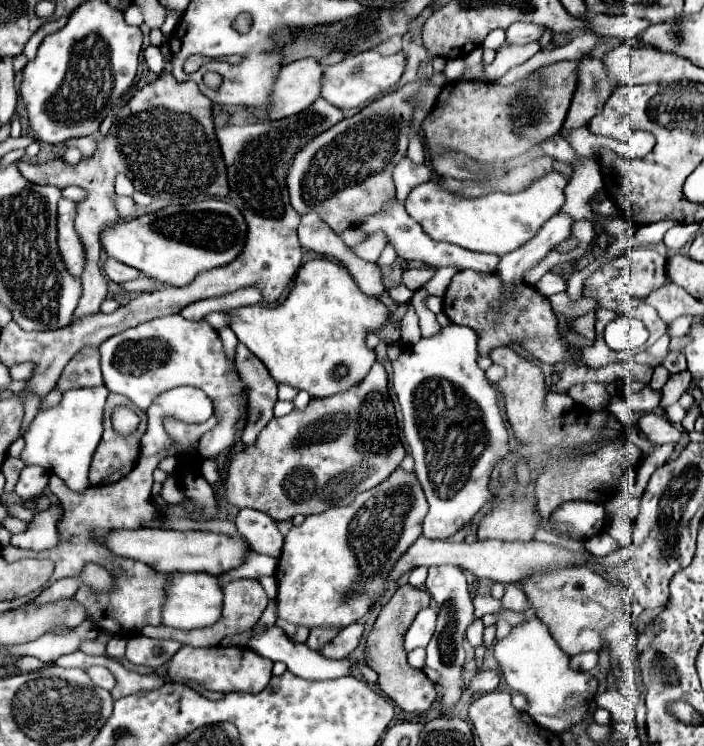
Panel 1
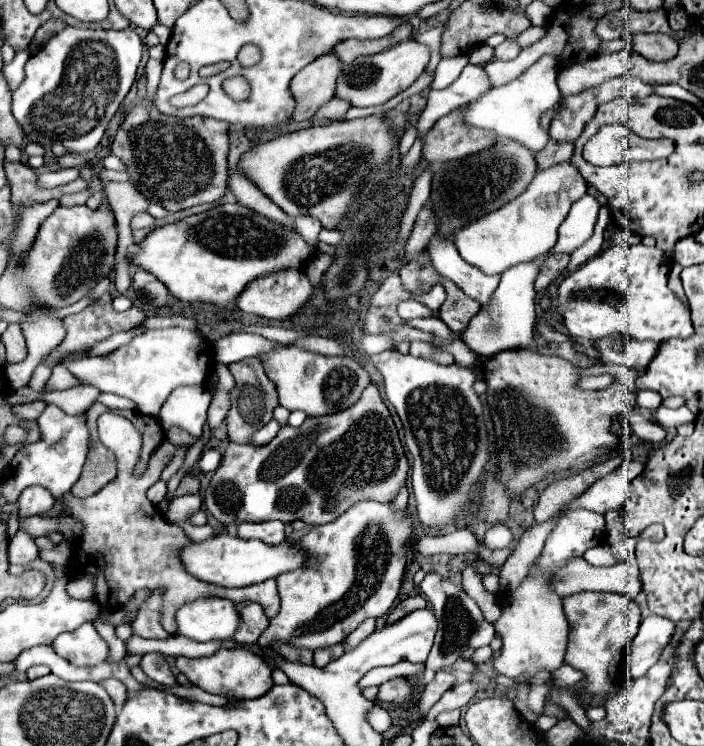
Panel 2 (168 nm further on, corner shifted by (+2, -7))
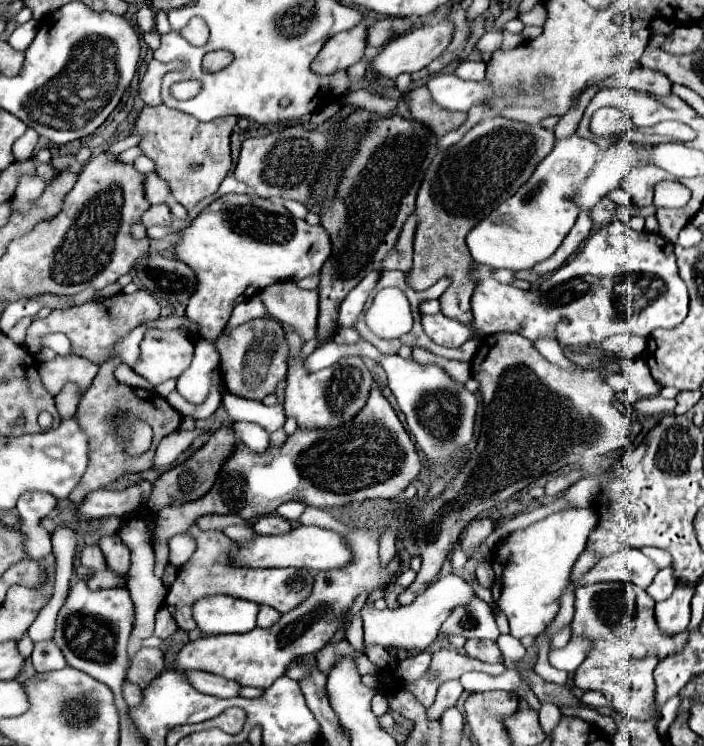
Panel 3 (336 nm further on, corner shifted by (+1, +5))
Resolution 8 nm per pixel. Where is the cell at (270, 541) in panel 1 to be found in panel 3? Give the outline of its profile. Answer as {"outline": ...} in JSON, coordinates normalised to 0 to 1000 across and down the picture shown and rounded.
{"outline":[[[384,689],[384,692],[372,692],[358,702],[364,716],[378,716],[378,718],[395,718],[395,716],[406,716],[415,710],[409,697],[401,697],[401,692],[395,689]]]}

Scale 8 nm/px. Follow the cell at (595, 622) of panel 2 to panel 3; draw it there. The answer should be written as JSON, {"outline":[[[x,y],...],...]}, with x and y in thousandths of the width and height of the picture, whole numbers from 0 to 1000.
{"outline":[[[855,780],[855,783],[832,783],[818,788],[818,823],[813,831],[813,850],[830,850],[844,858],[844,869],[838,879],[824,890],[824,895],[815,903],[815,917],[827,925],[852,925],[866,933],[872,952],[889,962],[903,965],[923,965],[926,962],[926,946],[932,941],[932,914],[929,914],[929,895],[932,890],[955,877],[963,877],[974,861],[977,847],[969,850],[940,850],[929,831],[929,804],[918,796],[918,791],[903,788],[903,804],[901,804],[901,783],[895,780]]]}

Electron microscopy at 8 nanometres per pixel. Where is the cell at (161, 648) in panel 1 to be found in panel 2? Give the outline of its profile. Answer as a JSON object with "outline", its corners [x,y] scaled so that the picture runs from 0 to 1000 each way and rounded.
{"outline":[[[214,874],[214,877],[206,877],[197,887],[200,898],[220,914],[232,917],[232,920],[246,920],[251,917],[246,901],[243,901],[243,893],[237,887],[237,879],[232,877],[223,877],[223,874]]]}

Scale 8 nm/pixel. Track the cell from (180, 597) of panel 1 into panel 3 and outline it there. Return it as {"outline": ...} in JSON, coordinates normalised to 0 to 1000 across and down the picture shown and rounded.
{"outline":[[[295,799],[276,810],[276,831],[290,853],[355,847],[364,842],[369,812],[327,799]]]}

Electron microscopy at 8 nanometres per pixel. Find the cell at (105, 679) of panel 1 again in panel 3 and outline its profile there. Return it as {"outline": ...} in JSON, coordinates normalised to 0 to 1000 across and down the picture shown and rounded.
{"outline":[[[179,914],[179,922],[176,922],[176,933],[179,933],[179,941],[185,946],[196,946],[202,941],[202,925],[188,917],[188,914]]]}

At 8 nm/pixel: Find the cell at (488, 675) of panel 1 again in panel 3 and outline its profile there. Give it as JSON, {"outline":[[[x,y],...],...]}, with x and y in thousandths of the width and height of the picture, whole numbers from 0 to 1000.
{"outline":[[[653,912],[631,914],[631,917],[625,920],[625,925],[622,925],[622,933],[619,933],[616,944],[605,952],[608,965],[622,968],[622,965],[628,962],[628,957],[648,944],[648,938],[653,936],[653,930],[656,930],[656,917],[653,917]]]}

